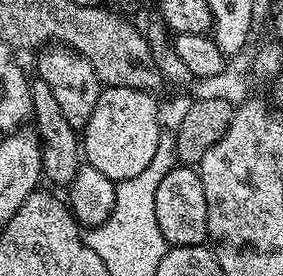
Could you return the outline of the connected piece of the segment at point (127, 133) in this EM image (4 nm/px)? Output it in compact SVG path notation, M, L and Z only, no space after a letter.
M121 85L107 86L94 103L94 115L82 131L82 157L87 164L102 171L106 179L125 181L146 171L162 136L160 109L151 92Z

